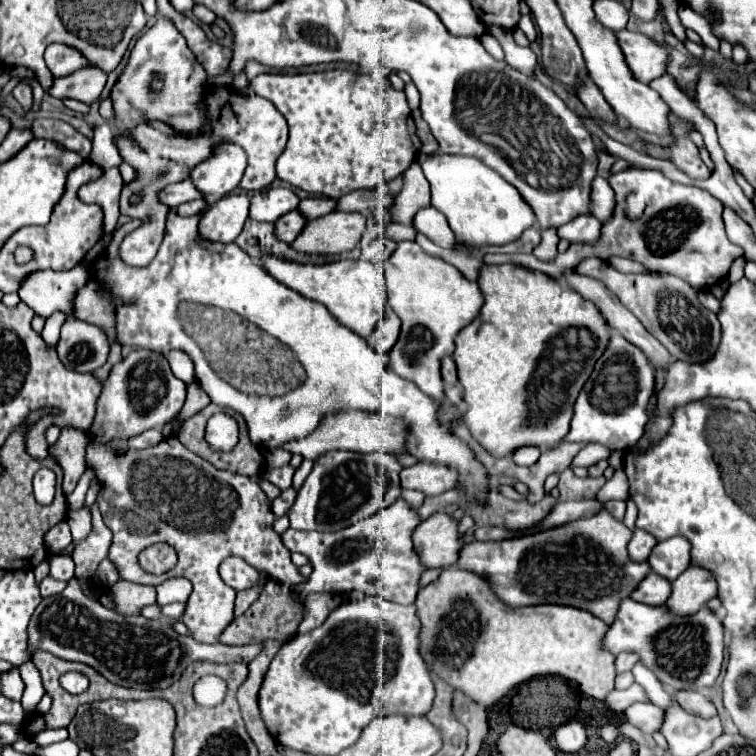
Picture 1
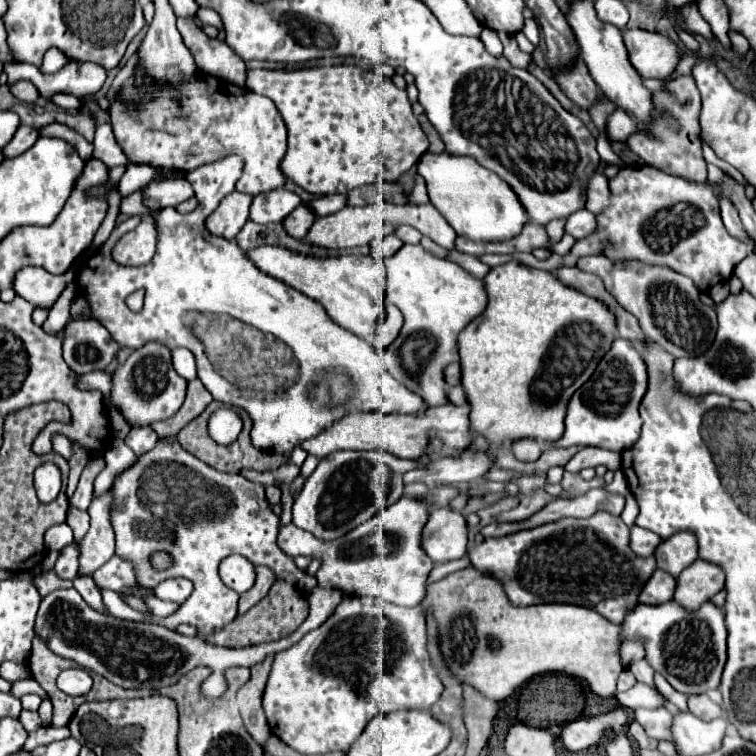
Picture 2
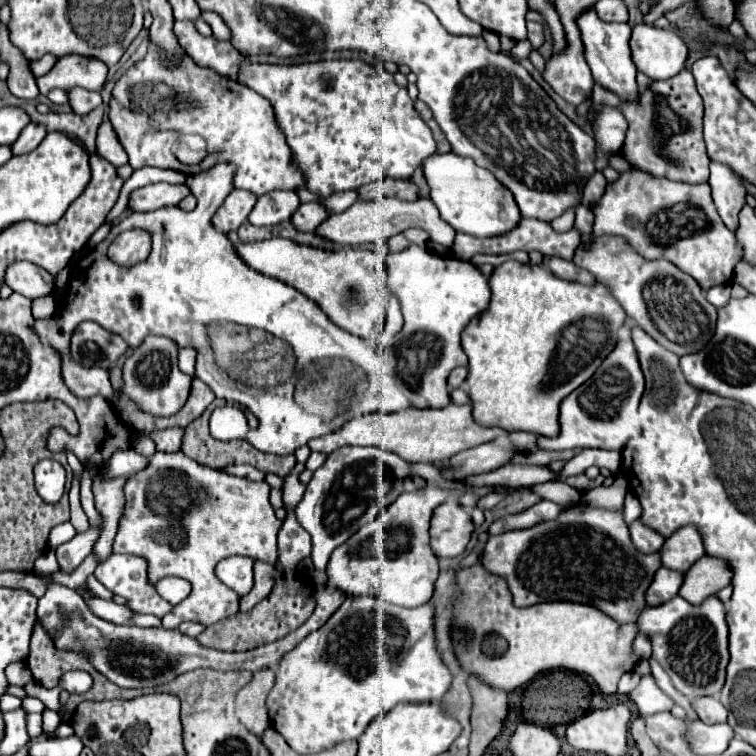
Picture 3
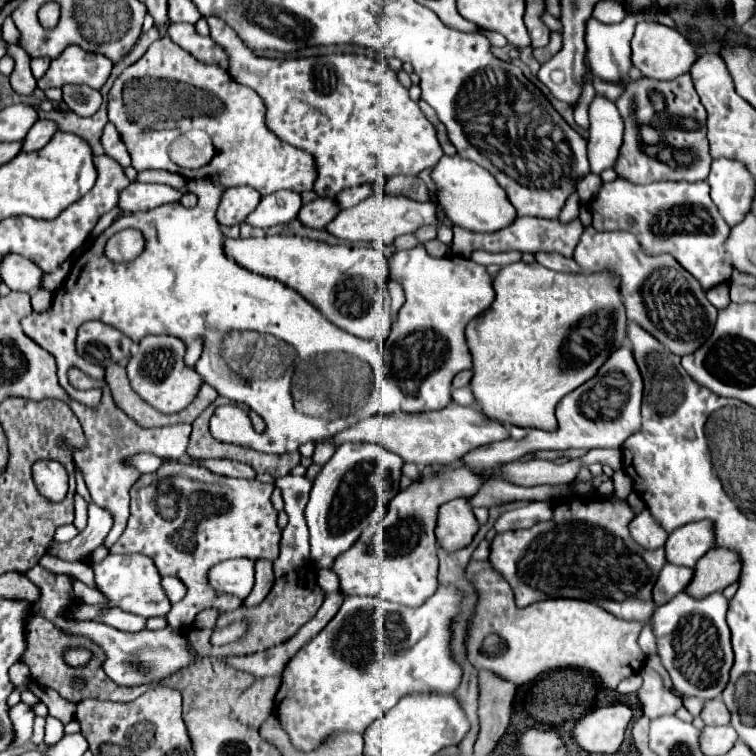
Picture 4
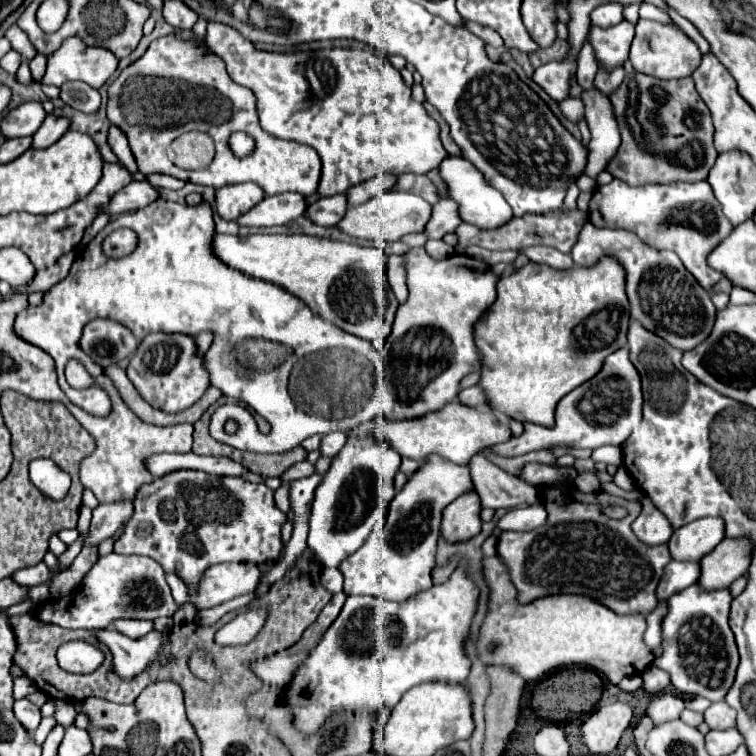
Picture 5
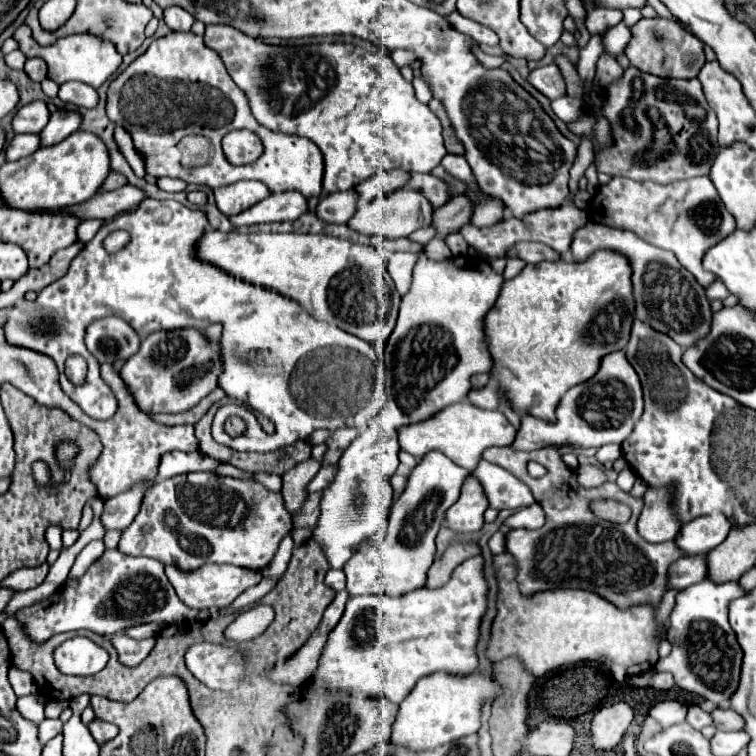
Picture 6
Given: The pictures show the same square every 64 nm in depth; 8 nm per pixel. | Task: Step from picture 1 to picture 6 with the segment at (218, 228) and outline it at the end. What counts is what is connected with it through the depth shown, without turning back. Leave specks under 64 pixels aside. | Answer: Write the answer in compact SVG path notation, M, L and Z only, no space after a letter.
M244 180L236 184L228 184L214 190L216 206L224 216L236 216L238 212L248 210L270 194L270 190L256 180Z

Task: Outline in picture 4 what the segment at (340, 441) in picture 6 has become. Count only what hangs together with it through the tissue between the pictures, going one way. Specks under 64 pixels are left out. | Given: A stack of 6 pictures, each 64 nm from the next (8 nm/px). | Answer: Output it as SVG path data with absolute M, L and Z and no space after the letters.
M316 444L316 450L314 450L314 454L312 454L312 462L314 464L326 464L328 460L330 460L330 456L334 454L334 446L332 444Z

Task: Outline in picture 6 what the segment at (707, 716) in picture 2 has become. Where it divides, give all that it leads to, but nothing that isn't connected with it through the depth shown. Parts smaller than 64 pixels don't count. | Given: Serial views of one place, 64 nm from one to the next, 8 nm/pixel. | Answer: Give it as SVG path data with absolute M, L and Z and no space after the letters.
M716 706L710 712L716 730L724 730L724 732L732 732L732 730L742 730L744 724L740 724L740 714L734 712L732 708L726 706Z

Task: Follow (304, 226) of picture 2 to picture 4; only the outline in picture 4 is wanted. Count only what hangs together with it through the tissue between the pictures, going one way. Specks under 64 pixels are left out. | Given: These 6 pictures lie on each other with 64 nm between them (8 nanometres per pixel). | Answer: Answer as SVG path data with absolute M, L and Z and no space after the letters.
M318 198L300 208L298 220L308 228L324 228L338 214L338 206L332 198Z

